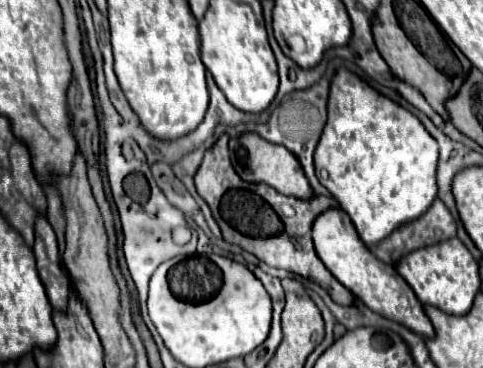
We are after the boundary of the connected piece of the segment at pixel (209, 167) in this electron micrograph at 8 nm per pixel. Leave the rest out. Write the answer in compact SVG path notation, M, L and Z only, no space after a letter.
M222 135L216 141L216 145L206 151L194 181L198 195L210 205L212 215L228 243L242 247L244 251L256 255L270 267L286 269L294 275L314 281L330 293L334 303L342 307L350 307L354 303L354 295L326 269L326 265L316 255L312 243L312 225L316 217L328 209L336 209L336 199L314 195L312 199L302 201L296 197L286 197L268 185L242 181L238 173L232 169L226 135Z

